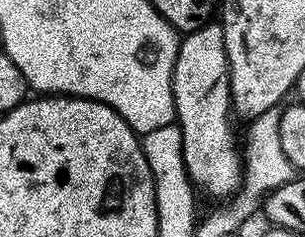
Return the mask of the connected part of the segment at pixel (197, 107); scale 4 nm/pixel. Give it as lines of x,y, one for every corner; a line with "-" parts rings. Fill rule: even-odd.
208,22
180,39
171,89
175,99
175,118
183,135
183,158
188,178
200,193
203,191
207,196
234,197
241,187
243,164
240,149
239,152
235,149
235,132
231,129
231,80
227,77
227,55
222,23

